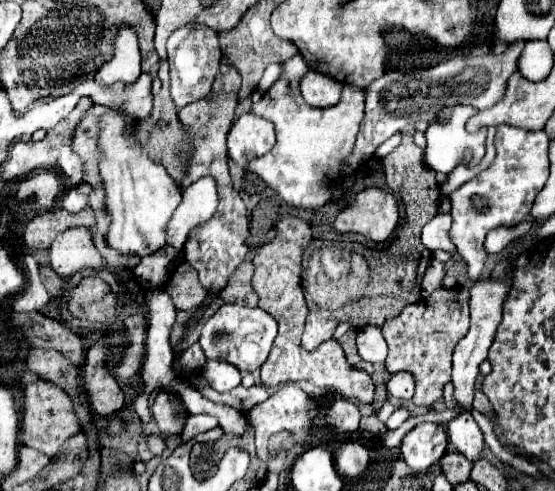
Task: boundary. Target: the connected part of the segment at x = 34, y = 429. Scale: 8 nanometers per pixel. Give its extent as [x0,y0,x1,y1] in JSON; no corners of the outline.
[20,380,80,458]

